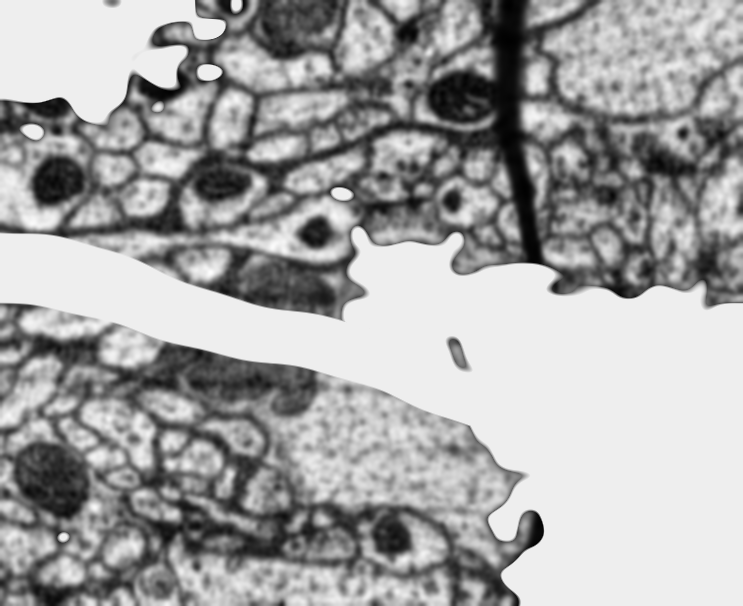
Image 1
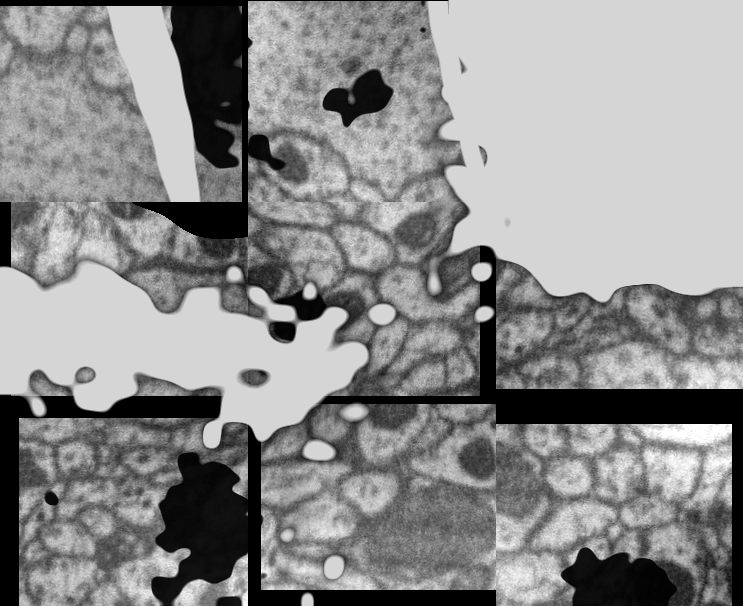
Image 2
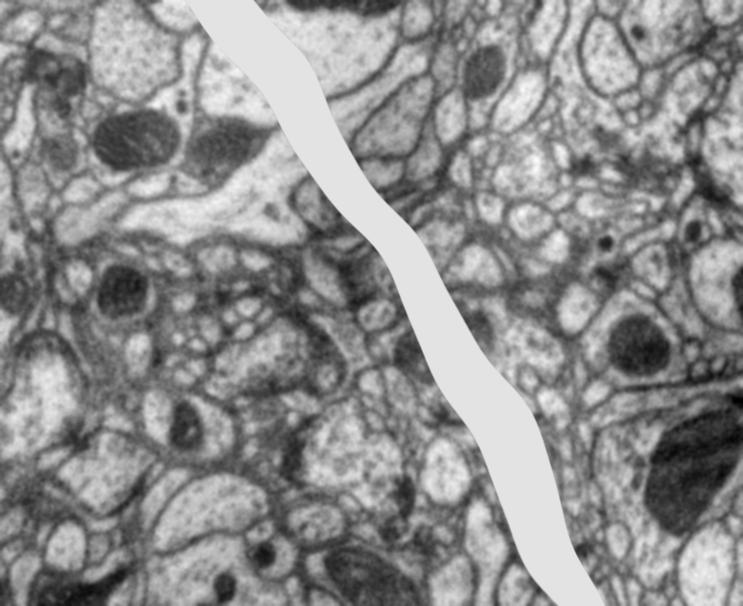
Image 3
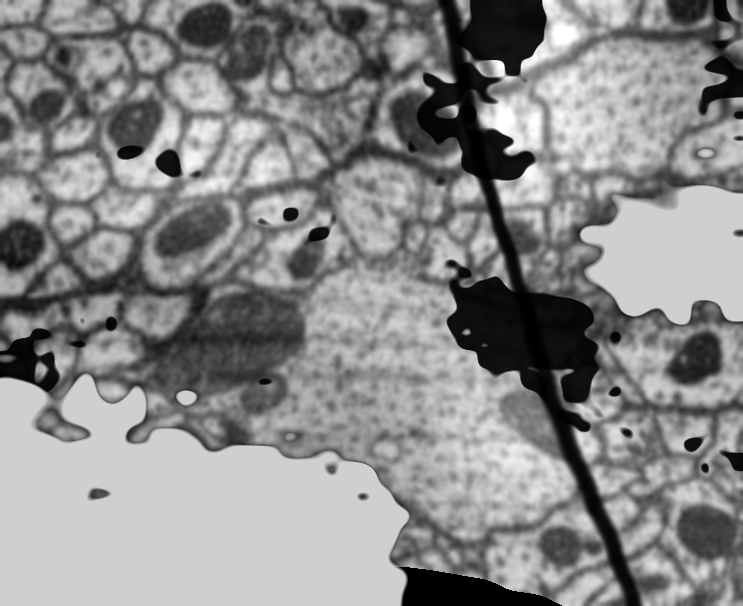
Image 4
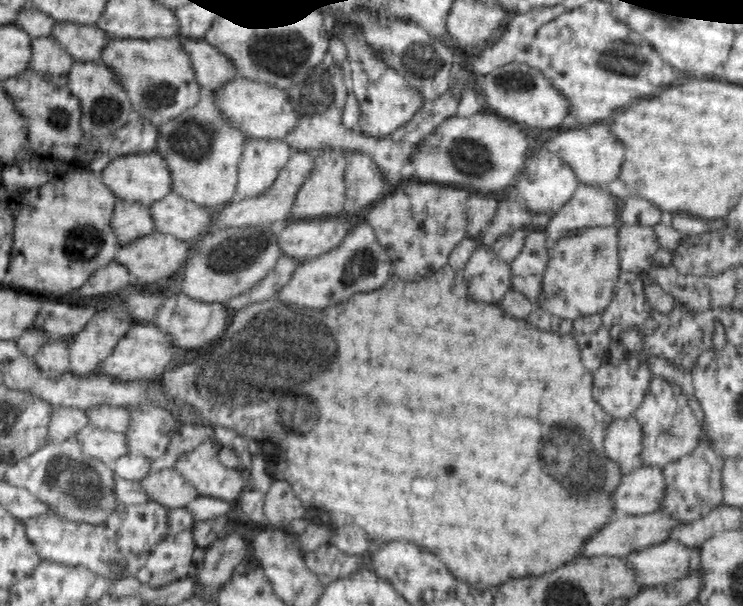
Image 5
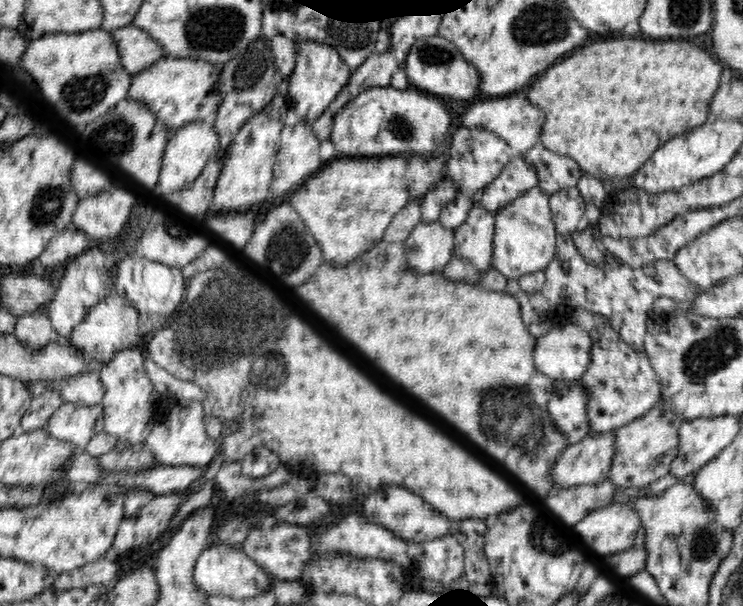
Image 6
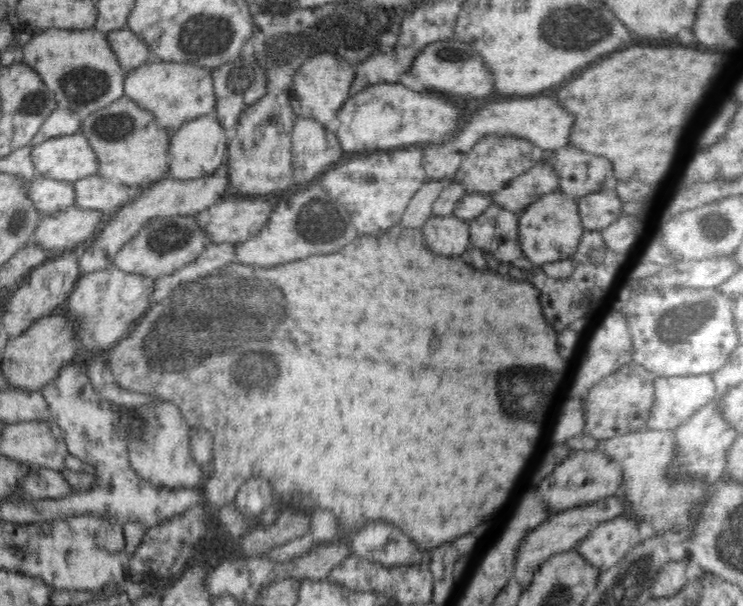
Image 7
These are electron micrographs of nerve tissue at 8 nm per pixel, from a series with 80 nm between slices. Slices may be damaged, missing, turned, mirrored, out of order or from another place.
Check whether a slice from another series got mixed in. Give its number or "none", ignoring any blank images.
3

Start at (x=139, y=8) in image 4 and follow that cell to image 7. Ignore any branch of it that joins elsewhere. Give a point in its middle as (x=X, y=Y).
(x=114, y=11)

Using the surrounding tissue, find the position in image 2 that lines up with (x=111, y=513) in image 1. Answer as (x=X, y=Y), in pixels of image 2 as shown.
(x=516, y=297)

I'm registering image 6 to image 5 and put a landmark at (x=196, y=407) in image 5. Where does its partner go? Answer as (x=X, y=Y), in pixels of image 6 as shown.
(x=178, y=372)

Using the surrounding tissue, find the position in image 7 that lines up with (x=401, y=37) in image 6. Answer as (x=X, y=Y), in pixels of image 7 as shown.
(x=415, y=36)

